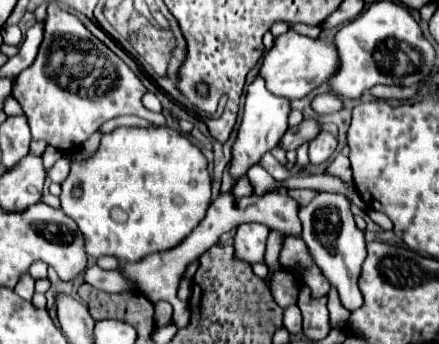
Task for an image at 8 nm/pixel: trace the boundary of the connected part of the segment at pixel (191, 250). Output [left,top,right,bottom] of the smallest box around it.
[119,191,301,327]

